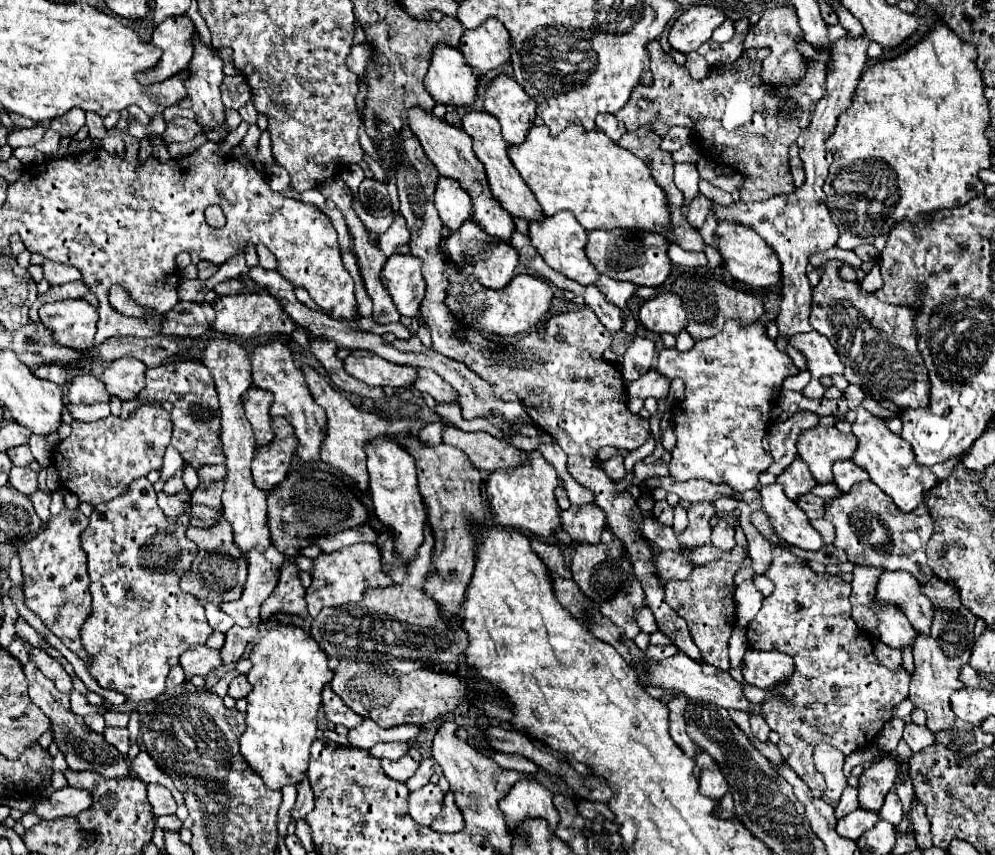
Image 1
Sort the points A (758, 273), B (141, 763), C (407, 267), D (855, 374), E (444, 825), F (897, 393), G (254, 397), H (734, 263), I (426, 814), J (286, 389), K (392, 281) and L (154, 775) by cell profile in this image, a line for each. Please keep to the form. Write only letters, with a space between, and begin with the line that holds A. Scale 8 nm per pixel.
A H
B L
C K
D F
E
G
I
J

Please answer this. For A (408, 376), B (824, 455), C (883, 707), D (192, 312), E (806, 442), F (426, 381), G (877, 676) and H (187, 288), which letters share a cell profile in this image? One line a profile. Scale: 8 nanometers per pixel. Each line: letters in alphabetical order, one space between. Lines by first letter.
A
B E
C G
D
F
H

